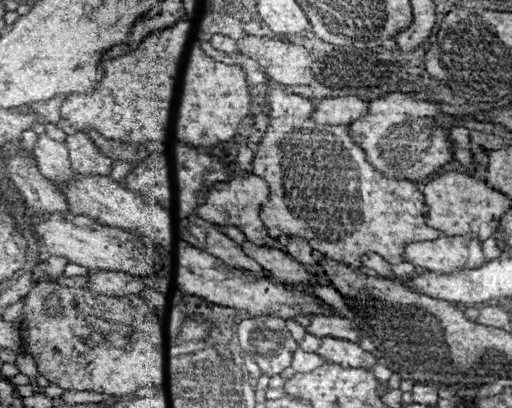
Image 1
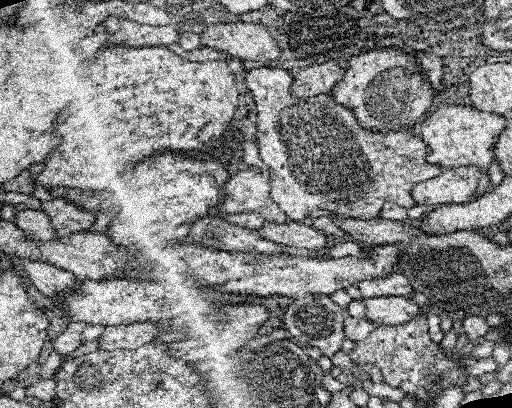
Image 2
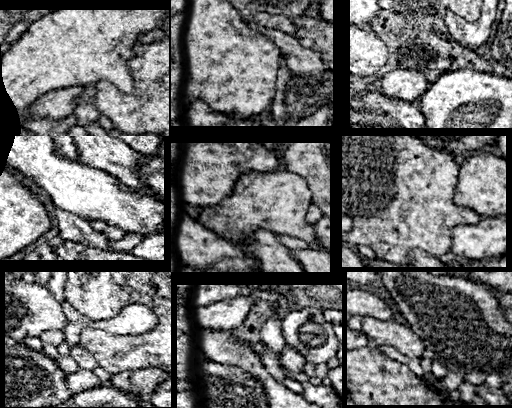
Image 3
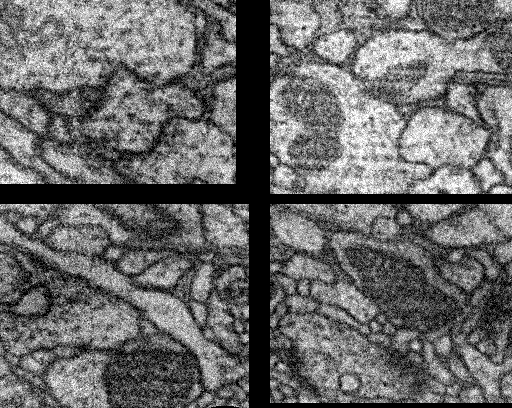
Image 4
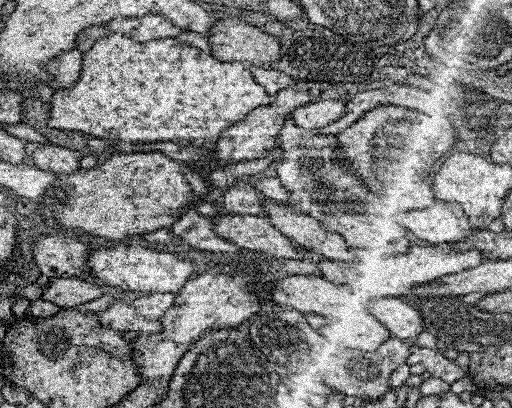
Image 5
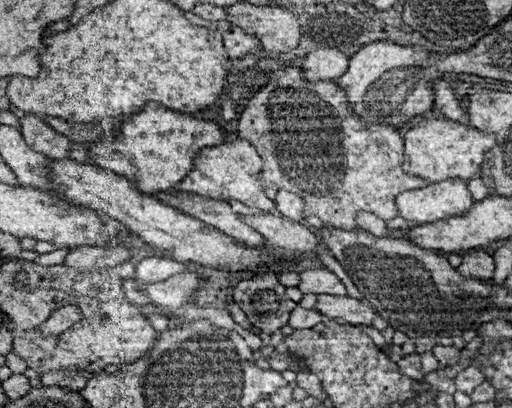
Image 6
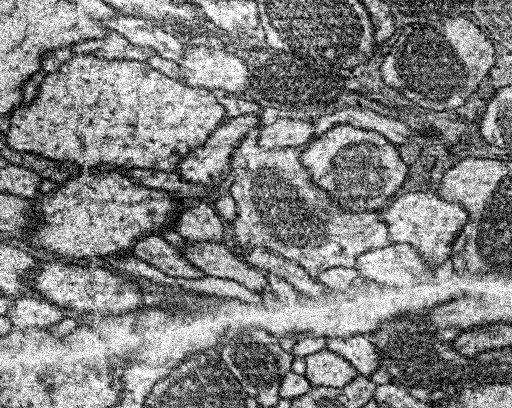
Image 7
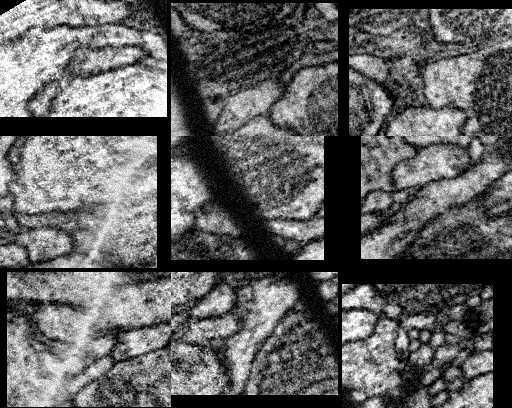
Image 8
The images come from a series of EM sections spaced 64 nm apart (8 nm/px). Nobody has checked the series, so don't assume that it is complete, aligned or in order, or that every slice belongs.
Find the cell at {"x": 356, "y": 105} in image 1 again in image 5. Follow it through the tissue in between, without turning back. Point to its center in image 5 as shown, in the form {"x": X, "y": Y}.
{"x": 319, "y": 115}

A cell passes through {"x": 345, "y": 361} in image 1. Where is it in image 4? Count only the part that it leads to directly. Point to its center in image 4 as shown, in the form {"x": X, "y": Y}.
{"x": 344, "y": 293}

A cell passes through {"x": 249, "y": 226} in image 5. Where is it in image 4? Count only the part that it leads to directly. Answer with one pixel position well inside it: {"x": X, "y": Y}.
{"x": 294, "y": 230}

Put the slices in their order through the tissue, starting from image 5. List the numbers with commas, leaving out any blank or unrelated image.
5, 7, 8, 2, 1, 6, 3, 4

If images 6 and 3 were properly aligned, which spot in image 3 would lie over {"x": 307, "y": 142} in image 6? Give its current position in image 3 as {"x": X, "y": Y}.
{"x": 362, "y": 167}

